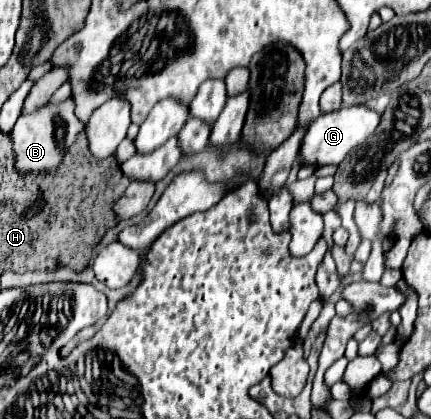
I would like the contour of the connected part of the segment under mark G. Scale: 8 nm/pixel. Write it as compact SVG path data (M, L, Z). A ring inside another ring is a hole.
M351 105L351 107L343 107L339 111L333 113L321 113L319 119L315 119L315 123L311 123L311 127L307 129L305 137L303 137L303 145L299 147L299 163L301 165L339 165L345 155L359 147L379 125L379 115L371 109L367 109L365 105Z

